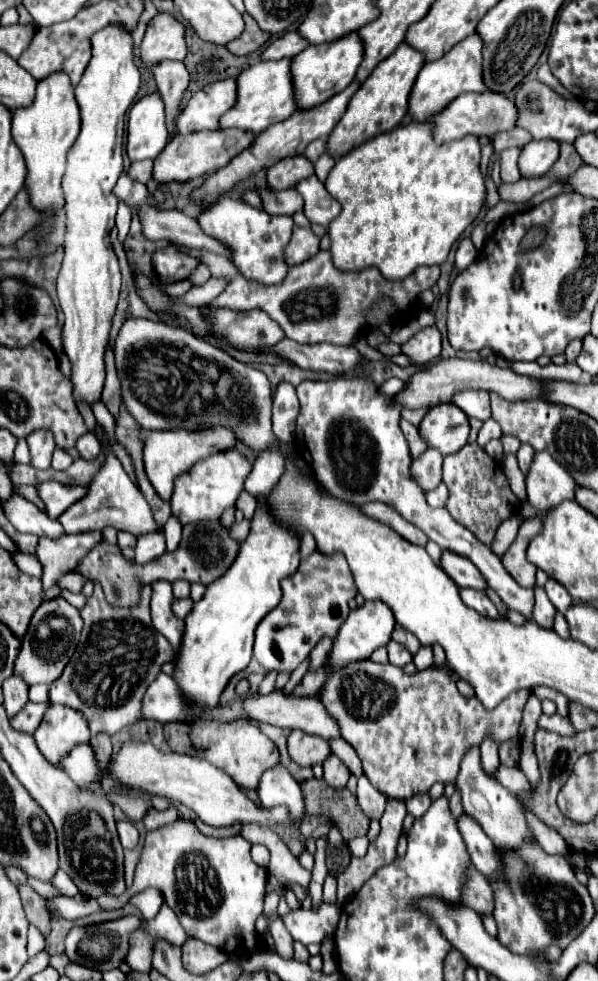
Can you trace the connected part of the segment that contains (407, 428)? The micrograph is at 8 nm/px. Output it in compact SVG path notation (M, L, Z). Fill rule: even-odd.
M402 420L402 422L400 422L400 426L402 426L402 432L404 432L404 436L406 436L406 442L408 442L408 448L410 448L410 456L416 460L416 458L426 450L424 440L420 438L420 434L418 434L416 426L412 426L410 422Z

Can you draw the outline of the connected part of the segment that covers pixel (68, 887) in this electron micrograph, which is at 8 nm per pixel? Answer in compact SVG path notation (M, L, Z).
M62 870L56 872L56 876L50 880L50 884L58 890L58 896L68 896L68 898L72 898L72 896L80 894L80 890L76 888L76 884L74 884L74 882L68 878L68 874L64 874Z

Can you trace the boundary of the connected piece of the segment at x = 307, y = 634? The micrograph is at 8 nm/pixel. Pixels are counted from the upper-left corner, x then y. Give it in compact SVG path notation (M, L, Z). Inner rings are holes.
M316 550L300 562L298 572L282 580L282 592L284 596L280 604L268 612L256 628L254 658L266 672L294 672L324 636L334 640L350 612L348 600L358 594L358 588L346 558L340 552L324 558L324 554Z

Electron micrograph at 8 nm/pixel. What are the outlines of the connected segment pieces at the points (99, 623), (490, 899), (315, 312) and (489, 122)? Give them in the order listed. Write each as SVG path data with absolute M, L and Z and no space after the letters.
M96 584L94 594L80 610L84 620L82 638L64 674L50 686L50 702L80 710L88 718L92 734L116 734L124 726L142 720L140 706L146 688L156 680L162 664L174 660L168 640L150 622L150 594L152 588L146 584L136 606L120 608L108 604L102 586Z
M472 866L468 870L468 886L464 886L464 904L478 916L488 916L494 910L494 892L486 878Z
M204 252L202 258L204 264L210 268L212 276L230 278L230 286L212 300L212 306L230 308L236 312L254 308L264 310L272 320L280 324L280 328L286 332L286 338L298 344L350 344L352 338L362 330L362 316L372 302L376 302L382 296L390 296L396 304L402 304L402 310L406 310L406 304L414 304L422 290L436 284L436 272L440 272L438 266L420 268L416 270L420 272L420 278L412 274L412 278L404 278L404 282L388 282L386 278L380 278L376 268L368 268L362 272L340 272L332 266L332 258L328 252L318 252L314 258L310 258L310 262L304 262L288 270L284 282L276 286L264 286L240 276L236 266L232 266L232 262L228 262L226 258L216 258L216 254Z
M486 90L482 94L460 94L444 110L430 116L428 122L432 124L432 136L438 144L458 140L468 134L478 136L478 138L480 136L494 136L496 132L510 130L516 126L516 106L514 106L512 98L506 98L504 94L490 92L490 90Z

